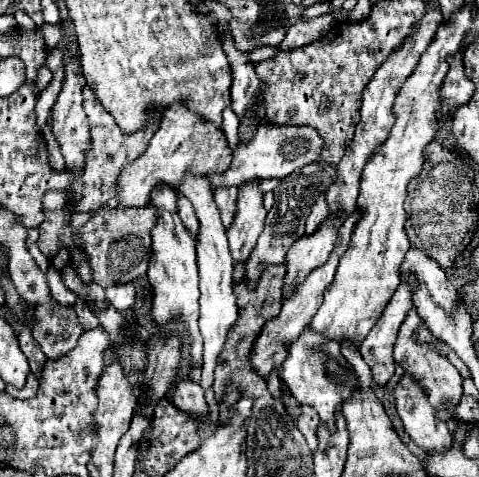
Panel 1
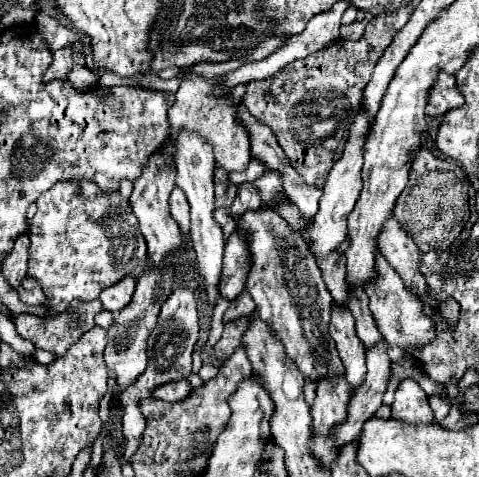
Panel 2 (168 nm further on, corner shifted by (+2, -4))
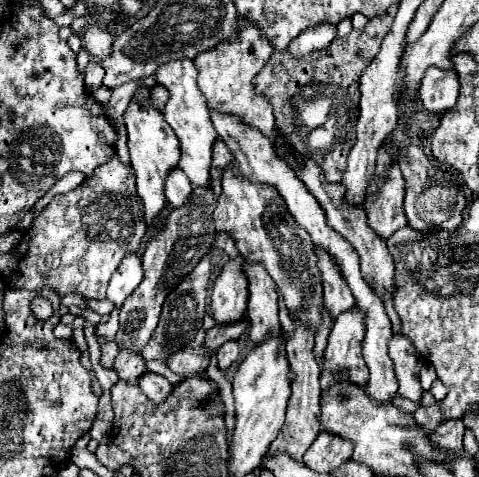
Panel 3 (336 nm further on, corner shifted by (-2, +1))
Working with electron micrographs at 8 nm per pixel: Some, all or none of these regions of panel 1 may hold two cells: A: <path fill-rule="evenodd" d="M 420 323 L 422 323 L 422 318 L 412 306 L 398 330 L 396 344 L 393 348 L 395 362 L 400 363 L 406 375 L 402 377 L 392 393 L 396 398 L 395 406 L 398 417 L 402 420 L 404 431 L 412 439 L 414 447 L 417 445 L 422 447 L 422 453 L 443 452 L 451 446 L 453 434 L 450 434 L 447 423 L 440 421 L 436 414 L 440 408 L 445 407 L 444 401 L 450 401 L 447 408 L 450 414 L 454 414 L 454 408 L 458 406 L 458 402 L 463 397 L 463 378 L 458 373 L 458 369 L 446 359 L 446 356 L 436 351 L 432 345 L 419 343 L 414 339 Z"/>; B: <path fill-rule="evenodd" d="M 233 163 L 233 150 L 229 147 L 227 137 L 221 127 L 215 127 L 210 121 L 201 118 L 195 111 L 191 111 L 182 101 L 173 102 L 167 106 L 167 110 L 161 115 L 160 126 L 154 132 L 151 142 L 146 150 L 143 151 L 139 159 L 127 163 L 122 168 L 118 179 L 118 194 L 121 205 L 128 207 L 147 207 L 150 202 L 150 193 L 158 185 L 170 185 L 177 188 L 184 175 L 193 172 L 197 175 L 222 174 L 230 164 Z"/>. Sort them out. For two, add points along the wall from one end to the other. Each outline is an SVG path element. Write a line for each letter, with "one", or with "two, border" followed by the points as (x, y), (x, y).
A: two, border (406, 375), (409, 374), (415, 378), (421, 384), (429, 401), (439, 408)
B: one

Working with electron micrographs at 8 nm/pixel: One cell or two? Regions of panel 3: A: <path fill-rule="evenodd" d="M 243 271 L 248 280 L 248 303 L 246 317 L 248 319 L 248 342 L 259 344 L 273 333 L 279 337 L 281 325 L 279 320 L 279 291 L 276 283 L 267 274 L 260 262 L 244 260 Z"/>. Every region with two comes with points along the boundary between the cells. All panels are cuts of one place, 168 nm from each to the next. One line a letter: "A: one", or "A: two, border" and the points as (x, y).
A: one

